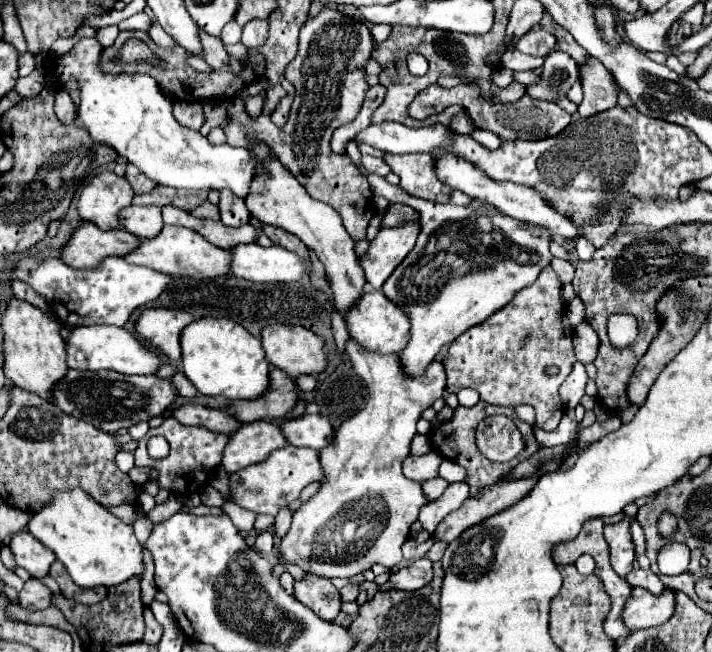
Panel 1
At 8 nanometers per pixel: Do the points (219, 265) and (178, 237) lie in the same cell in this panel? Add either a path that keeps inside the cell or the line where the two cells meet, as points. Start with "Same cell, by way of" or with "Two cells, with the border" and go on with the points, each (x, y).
Same cell, by way of (216, 265)

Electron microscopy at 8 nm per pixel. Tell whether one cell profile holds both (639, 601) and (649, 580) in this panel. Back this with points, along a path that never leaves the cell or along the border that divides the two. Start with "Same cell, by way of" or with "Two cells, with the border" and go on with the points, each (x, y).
Two cells, with the border (632, 587), (645, 588), (648, 592), (652, 592), (653, 595), (660, 595), (665, 590), (665, 587)

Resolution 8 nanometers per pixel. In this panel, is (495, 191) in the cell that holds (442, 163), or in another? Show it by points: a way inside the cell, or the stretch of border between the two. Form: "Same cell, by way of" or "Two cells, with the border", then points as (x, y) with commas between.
Same cell, by way of (469, 186)

